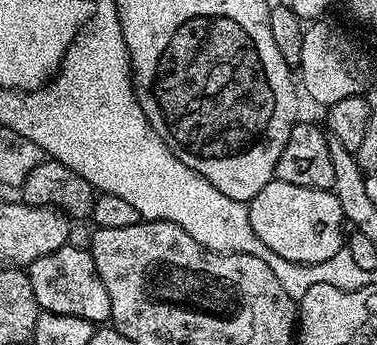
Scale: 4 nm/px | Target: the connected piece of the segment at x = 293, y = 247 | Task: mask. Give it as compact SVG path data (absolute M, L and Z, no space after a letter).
M274 179L248 202L249 222L273 253L294 264L319 264L343 249L346 219L339 199L323 188L295 186Z

